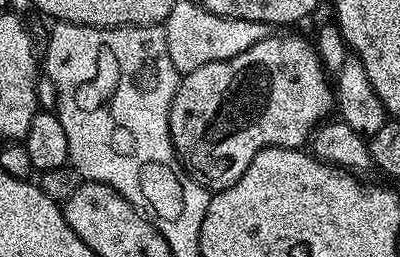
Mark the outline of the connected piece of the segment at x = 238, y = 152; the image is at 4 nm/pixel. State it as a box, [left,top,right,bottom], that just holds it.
[170,35,334,191]

